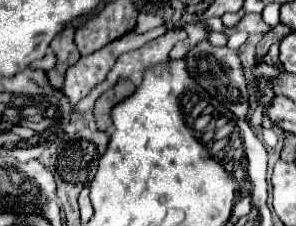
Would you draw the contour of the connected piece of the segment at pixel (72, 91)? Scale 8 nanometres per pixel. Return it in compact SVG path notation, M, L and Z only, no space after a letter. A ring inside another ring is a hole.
M157 27L153 31L147 31L145 35L127 33L115 41L107 43L103 49L97 49L95 53L81 57L73 67L69 67L69 71L65 75L63 93L69 97L71 103L81 101L81 97L85 97L89 93L87 89L93 89L107 77L107 73L111 71L111 67L115 65L115 61L121 53L133 51L163 33L165 33L165 27Z

